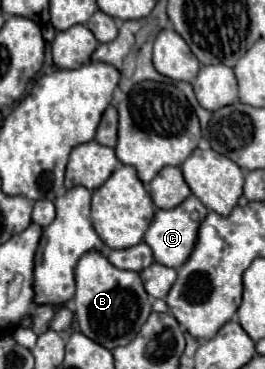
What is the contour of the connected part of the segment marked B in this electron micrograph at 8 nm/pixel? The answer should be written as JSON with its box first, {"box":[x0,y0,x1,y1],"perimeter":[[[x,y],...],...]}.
{"box":[75,251,151,349],"perimeter":[[[91,251],[83,255],[75,267],[75,317],[81,333],[105,349],[127,345],[141,331],[143,323],[151,315],[151,297],[143,289],[139,273],[113,267],[105,255]]]}

